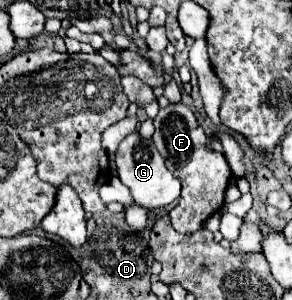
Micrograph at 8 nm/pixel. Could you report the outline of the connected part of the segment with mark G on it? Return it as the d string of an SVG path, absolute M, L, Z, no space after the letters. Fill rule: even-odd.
M137 132L129 134L117 148L115 152L115 164L117 164L117 172L119 172L119 180L129 188L135 204L147 208L147 210L155 210L155 208L163 208L167 204L171 204L179 192L181 192L181 184L179 180L167 170L163 158L159 156L159 152L155 150L151 140L141 140L141 136Z

